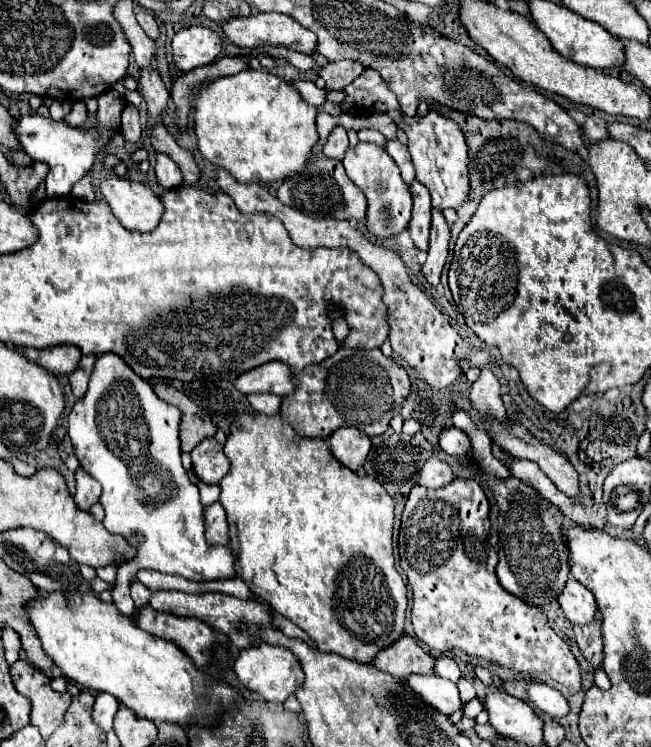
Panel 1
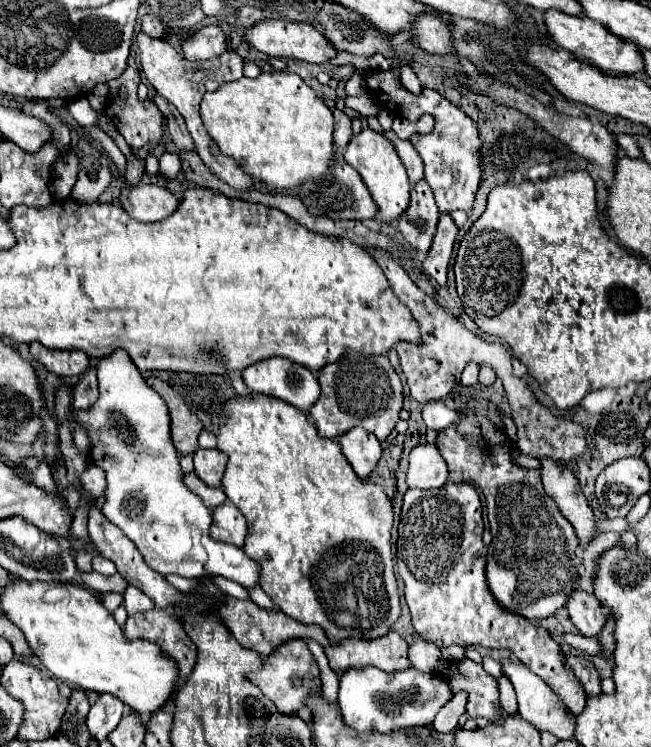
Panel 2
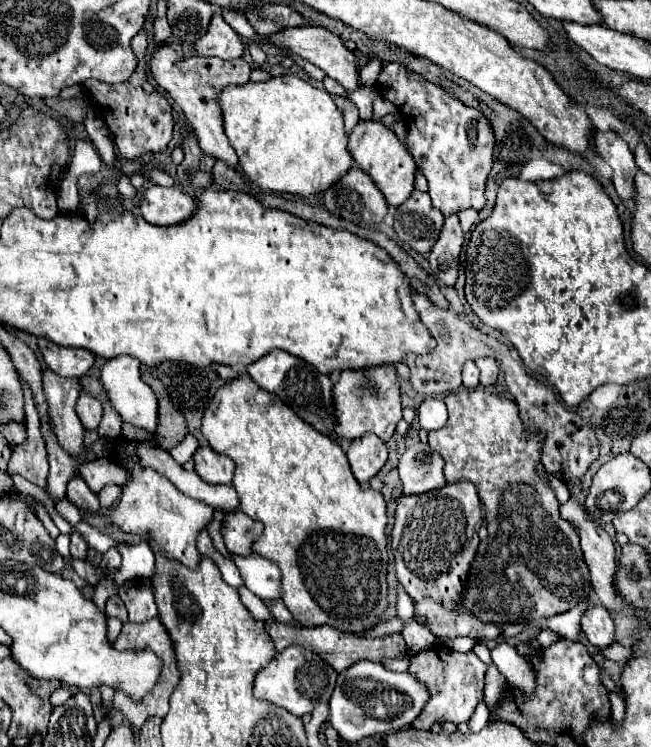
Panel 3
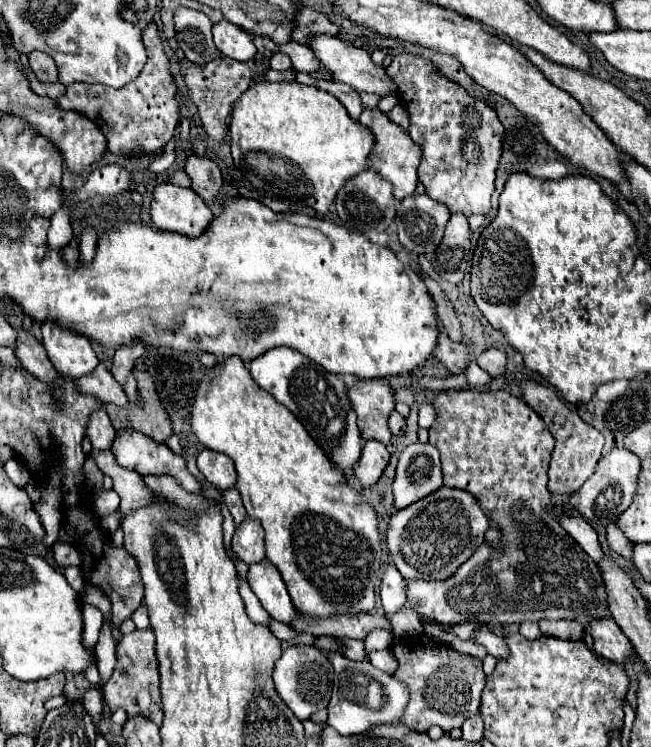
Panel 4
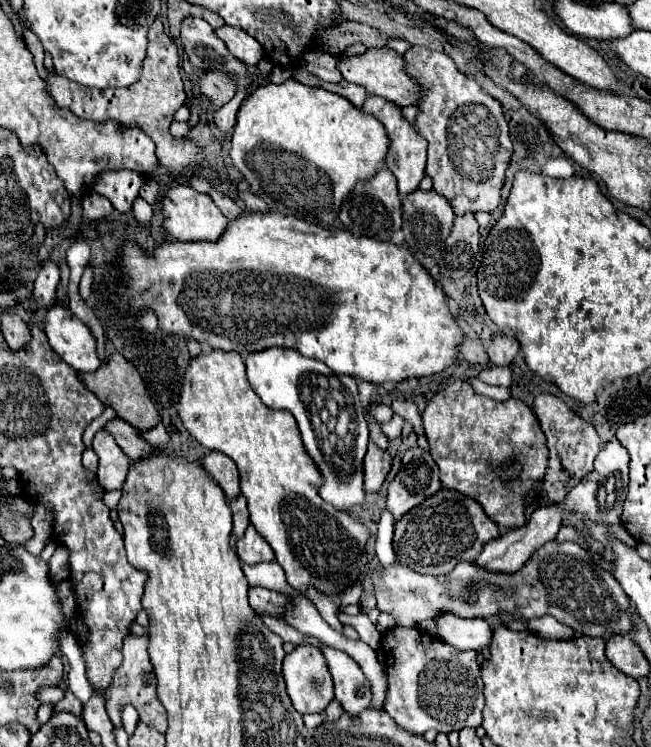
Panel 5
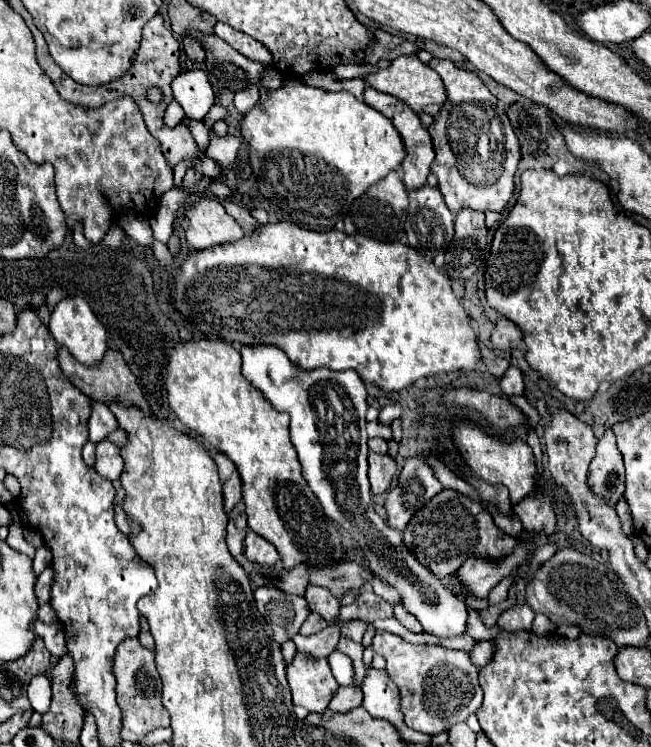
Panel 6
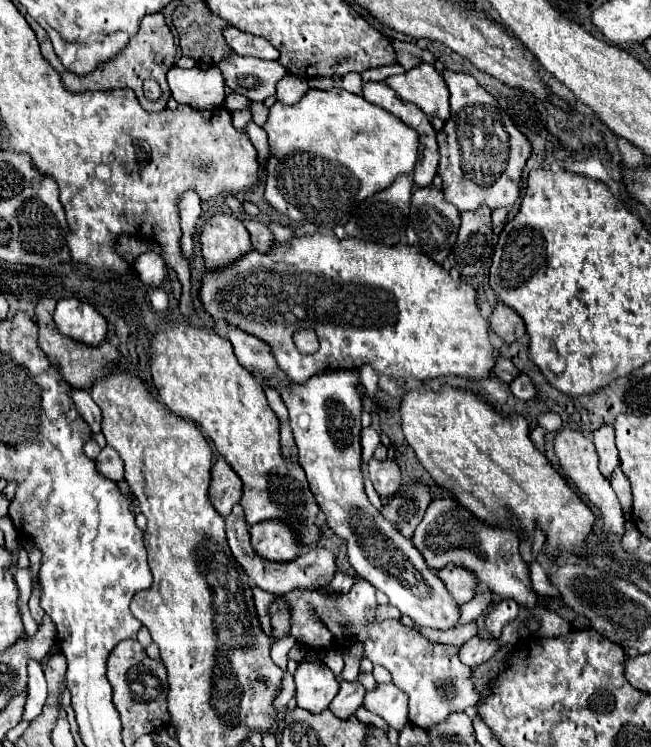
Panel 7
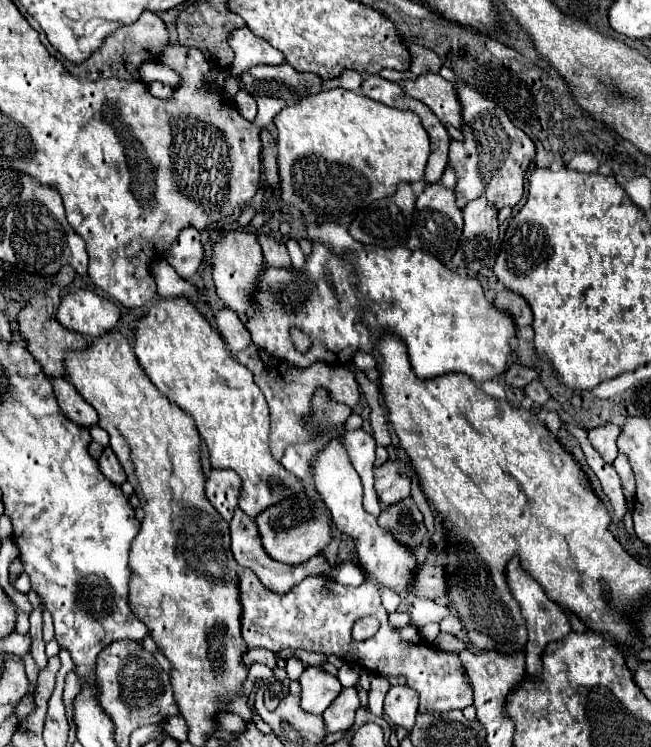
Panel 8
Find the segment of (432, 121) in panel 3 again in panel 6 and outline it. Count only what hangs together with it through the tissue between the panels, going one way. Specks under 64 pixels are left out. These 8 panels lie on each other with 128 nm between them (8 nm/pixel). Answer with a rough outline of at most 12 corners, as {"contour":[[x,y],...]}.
{"contour":[[432,58],[448,94],[428,128],[454,214],[502,212],[522,160],[498,98]]}

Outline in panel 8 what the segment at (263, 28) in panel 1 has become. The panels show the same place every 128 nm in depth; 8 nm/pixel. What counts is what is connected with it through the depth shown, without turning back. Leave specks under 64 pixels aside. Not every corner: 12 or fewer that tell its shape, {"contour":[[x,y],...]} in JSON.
{"contour":[[438,74],[402,82],[442,124],[460,130],[462,106],[454,84]]}

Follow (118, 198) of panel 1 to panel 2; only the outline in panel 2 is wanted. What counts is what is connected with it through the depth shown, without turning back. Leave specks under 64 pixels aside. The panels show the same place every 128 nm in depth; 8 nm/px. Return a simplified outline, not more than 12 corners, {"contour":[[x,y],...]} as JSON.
{"contour":[[156,184],[122,190],[124,210],[138,222],[160,222],[180,200]]}

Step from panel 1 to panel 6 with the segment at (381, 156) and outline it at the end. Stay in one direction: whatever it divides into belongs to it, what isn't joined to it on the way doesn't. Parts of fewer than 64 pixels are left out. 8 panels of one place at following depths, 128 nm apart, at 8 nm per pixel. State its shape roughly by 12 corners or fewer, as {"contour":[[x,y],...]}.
{"contour":[[370,88],[364,102],[390,118],[406,144],[408,190],[426,184],[430,134],[410,106]]}

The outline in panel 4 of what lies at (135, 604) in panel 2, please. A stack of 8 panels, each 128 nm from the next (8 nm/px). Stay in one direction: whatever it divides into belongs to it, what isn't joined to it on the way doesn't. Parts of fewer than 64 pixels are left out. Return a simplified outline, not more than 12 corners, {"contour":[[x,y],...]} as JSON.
{"contour":[[144,604],[132,614],[138,630],[146,630],[148,622],[148,610]]}

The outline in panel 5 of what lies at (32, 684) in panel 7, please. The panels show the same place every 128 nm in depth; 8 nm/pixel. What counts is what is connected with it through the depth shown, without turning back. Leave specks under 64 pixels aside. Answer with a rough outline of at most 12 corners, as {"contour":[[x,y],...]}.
{"contour":[[42,686],[36,692],[40,704],[56,704],[62,688]]}

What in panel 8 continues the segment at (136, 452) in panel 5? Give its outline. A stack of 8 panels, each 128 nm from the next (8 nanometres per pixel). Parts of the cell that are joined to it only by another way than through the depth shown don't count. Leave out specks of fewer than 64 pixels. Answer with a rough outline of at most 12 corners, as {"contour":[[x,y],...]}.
{"contour":[[52,378],[60,410],[86,428],[96,410],[64,378]]}

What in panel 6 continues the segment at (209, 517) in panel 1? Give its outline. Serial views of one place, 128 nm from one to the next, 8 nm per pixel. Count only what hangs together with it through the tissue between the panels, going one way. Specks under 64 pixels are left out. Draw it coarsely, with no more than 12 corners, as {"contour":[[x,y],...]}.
{"contour":[[248,530],[244,554],[260,566],[278,566],[274,544]]}

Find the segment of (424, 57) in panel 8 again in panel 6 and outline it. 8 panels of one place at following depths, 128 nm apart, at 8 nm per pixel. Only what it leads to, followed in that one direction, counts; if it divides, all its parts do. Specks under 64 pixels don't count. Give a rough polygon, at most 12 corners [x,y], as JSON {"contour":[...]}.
{"contour":[[374,30],[376,46],[366,50],[368,64],[416,56],[418,46]]}

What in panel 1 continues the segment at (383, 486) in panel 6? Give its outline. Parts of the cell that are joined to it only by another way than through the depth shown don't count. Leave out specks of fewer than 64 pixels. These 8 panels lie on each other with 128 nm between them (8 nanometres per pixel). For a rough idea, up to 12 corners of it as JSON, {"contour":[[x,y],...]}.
{"contour":[[338,428],[328,438],[336,460],[362,470],[372,450],[358,428]]}

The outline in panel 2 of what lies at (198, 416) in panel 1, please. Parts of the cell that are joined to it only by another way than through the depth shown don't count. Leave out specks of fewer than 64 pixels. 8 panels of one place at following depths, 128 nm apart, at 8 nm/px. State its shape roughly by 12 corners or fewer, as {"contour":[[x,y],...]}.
{"contour":[[160,378],[146,382],[166,400],[170,436],[180,454],[196,452],[202,422]]}

